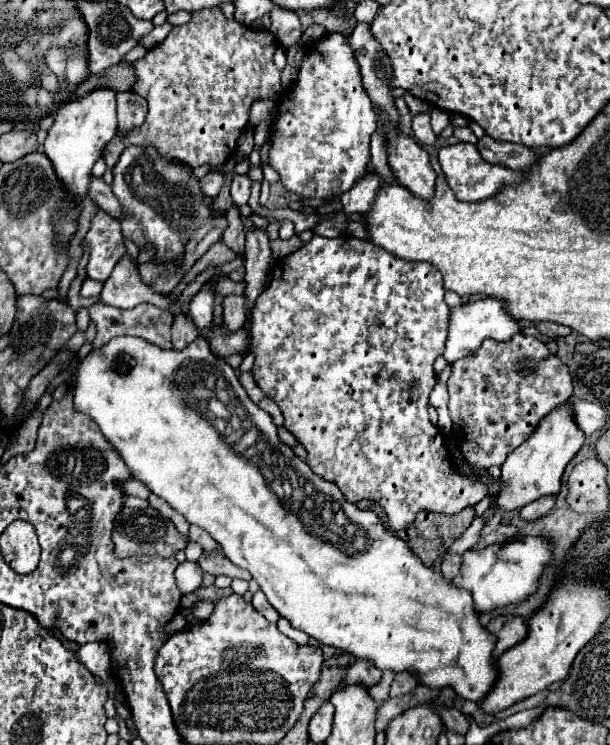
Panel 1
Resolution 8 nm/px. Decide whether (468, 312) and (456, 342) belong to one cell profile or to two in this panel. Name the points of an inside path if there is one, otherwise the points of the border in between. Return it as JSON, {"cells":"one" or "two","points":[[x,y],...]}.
{"cells":"one","points":[[458,326]]}

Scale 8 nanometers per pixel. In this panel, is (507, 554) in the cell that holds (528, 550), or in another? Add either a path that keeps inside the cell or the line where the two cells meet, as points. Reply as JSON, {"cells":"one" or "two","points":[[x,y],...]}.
{"cells":"one","points":[[517,551]]}

